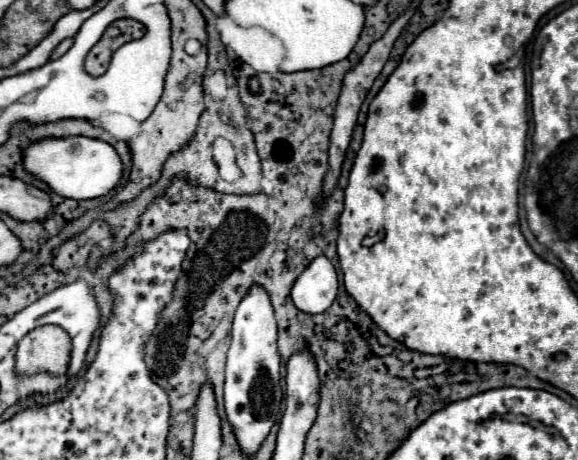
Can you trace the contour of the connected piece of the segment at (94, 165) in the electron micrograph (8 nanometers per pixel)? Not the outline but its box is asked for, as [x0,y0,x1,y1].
[23,137,123,199]

